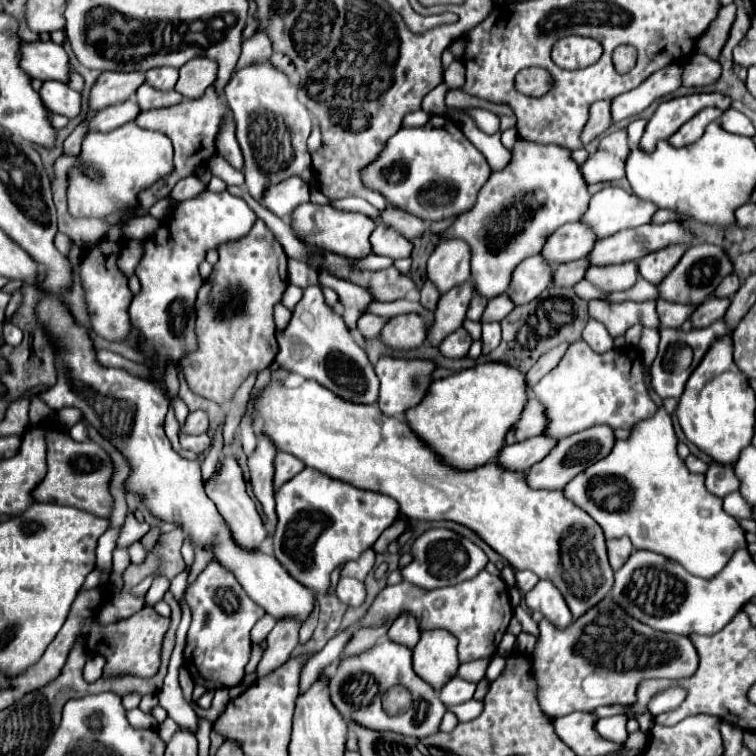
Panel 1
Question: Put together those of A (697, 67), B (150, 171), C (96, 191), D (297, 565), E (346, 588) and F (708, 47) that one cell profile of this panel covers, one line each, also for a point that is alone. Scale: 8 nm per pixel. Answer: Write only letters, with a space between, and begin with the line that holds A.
A
B C
D
E
F

